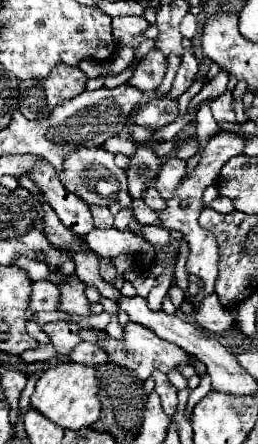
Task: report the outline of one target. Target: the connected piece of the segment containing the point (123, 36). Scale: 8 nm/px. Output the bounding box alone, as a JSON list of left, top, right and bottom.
[113,16,149,46]

